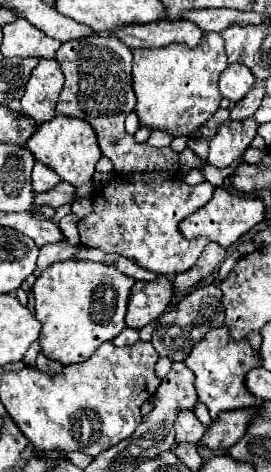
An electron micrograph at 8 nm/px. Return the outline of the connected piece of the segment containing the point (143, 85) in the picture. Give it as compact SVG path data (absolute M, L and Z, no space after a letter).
M206 33L200 45L194 49L186 45L168 45L166 49L134 49L132 81L136 93L134 113L138 115L138 123L148 129L166 131L172 137L188 137L218 109L222 101L222 93L218 89L218 77L226 67L228 63L224 53L224 41L218 33Z

